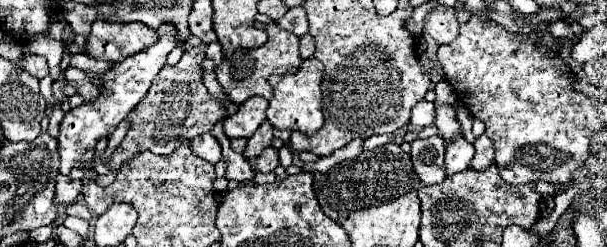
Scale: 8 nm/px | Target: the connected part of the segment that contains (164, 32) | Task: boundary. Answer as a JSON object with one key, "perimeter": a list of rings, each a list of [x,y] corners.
{"perimeter":[[[163,23],[159,27],[159,39],[157,43],[153,43],[153,47],[147,47],[145,51],[141,51],[141,55],[131,55],[129,59],[115,63],[115,67],[103,75],[103,87],[99,99],[95,99],[93,103],[83,103],[81,107],[65,113],[57,137],[57,149],[61,155],[59,173],[69,175],[69,171],[81,163],[83,155],[95,151],[95,143],[99,137],[109,137],[117,129],[117,125],[127,117],[127,113],[145,97],[153,77],[165,65],[169,51],[177,45],[179,45],[177,27],[173,23]]]}

